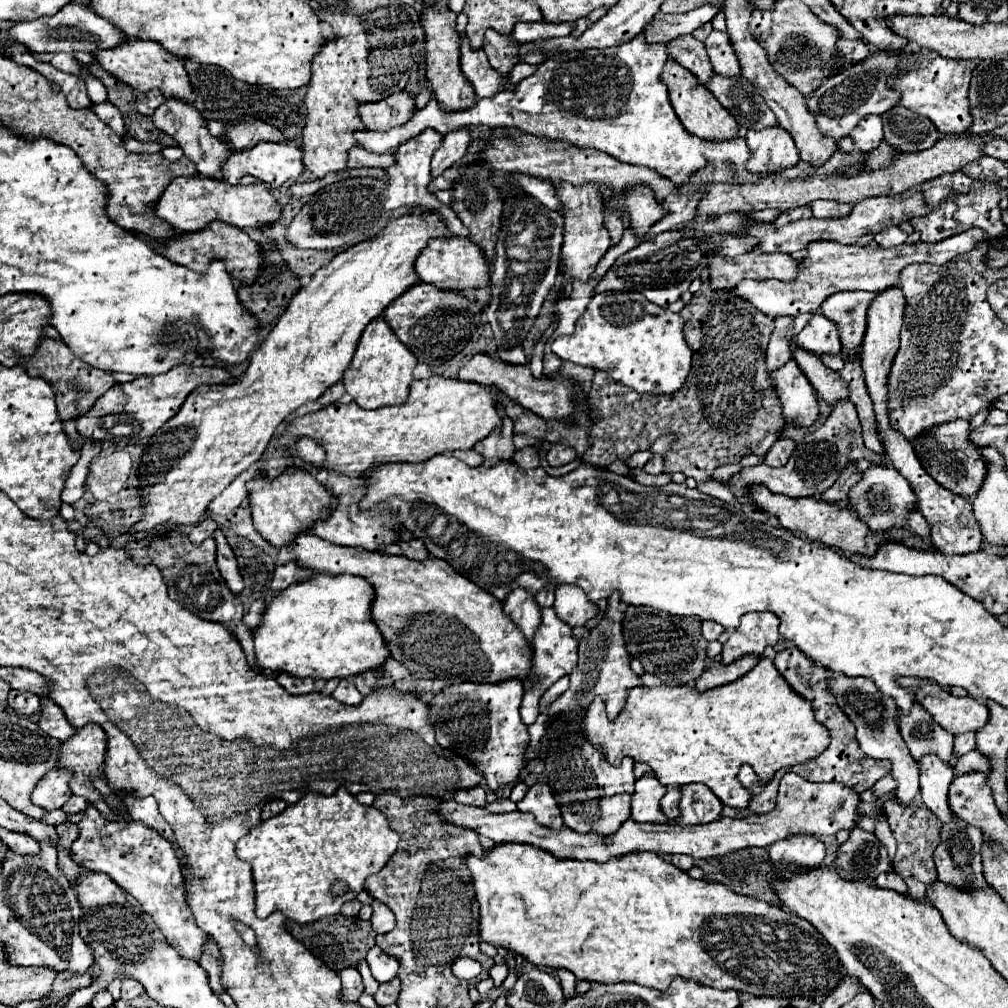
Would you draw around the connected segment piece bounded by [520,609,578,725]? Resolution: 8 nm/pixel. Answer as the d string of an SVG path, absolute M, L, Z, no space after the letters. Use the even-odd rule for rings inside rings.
M542 609L542 623L538 627L536 641L534 641L532 649L534 649L534 657L532 657L532 679L534 679L534 683L526 687L526 693L524 693L524 699L522 699L522 707L520 707L520 715L522 715L522 721L526 725L536 721L538 711L540 711L540 697L542 697L542 693L552 683L556 683L560 677L570 675L572 669L576 667L576 661L578 661L578 641L572 637L570 625L560 621L552 609Z

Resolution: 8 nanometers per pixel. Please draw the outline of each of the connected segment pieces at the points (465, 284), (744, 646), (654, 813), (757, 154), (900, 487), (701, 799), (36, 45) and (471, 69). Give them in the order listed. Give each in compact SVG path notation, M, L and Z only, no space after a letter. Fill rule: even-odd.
M446 235L446 237L438 237L438 239L428 241L424 251L420 251L420 255L416 257L414 269L424 283L438 285L440 289L464 289L468 293L468 297L472 301L480 303L482 307L490 299L488 261L480 253L478 245L474 245L468 237L460 237L460 235L450 235L448 237Z
M746 613L740 625L730 633L722 647L722 661L732 663L742 655L762 655L768 645L776 645L780 639L778 617L772 613Z
M648 773L636 781L636 791L632 795L632 819L648 823L668 823L662 813L660 799L664 797L666 787L656 781L654 773Z
M780 125L760 131L750 129L746 133L746 143L752 149L752 171L776 171L800 159L792 135Z
M870 465L862 473L862 479L850 489L846 509L858 513L860 521L866 523L872 533L886 533L890 529L904 529L908 525L910 513L918 511L918 503L908 479L902 477L894 467Z
M692 783L682 787L680 815L674 819L678 825L700 825L708 823L706 817L722 817L722 801L702 783Z
M68 3L60 13L50 15L50 17L38 17L32 21L16 21L8 31L8 39L26 45L32 53L72 53L72 51L98 51L98 49L108 49L116 47L118 41L126 41L128 37L120 33L120 29L112 27L108 21L102 17L96 17L90 13L86 5L80 3Z
M466 35L460 37L460 67L478 97L492 97L504 89L504 77L488 65L482 49L472 49Z

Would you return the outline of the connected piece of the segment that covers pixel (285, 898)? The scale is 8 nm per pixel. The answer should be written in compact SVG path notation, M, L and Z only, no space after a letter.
M338 789L332 795L304 795L296 805L288 805L282 813L252 827L246 837L236 843L236 855L252 865L256 885L256 915L268 917L272 911L282 911L286 919L296 923L312 923L322 917L340 913L342 905L356 899L364 889L364 879L378 873L396 851L400 837L388 829L384 813L376 807L360 805L348 791Z

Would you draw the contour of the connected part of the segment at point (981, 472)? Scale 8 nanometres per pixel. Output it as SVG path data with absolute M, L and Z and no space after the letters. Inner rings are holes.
M950 421L948 425L940 425L938 429L930 429L928 433L920 435L914 441L914 451L922 463L922 467L930 473L930 477L944 485L944 489L962 495L962 497L976 497L986 479L988 465L980 455L980 449L970 441L970 423L968 421Z

